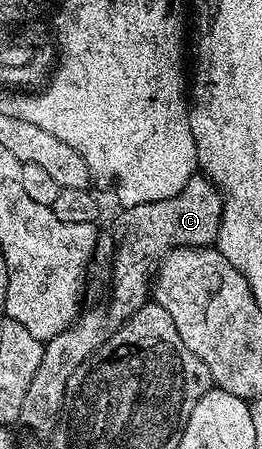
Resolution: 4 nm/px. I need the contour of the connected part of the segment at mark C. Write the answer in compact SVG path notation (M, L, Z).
M195 173L168 201L148 201L144 205L132 205L119 210L110 227L110 239L101 240L96 255L98 271L110 275L98 283L99 303L88 311L83 310L73 325L56 337L45 340L40 357L40 369L28 385L24 405L20 405L18 423L30 431L53 431L58 416L62 414L64 393L72 373L93 351L100 349L132 313L136 313L152 295L152 280L159 263L177 247L208 247L218 238L218 226L222 224L223 194L205 175Z

